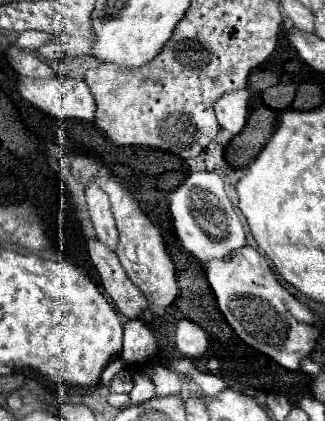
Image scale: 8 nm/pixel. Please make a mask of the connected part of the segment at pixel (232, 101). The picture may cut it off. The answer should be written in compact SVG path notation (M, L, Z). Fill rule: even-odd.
M246 88L240 92L228 92L220 96L220 100L214 104L220 128L230 130L232 134L238 134L244 128L248 118L248 98L250 92Z

